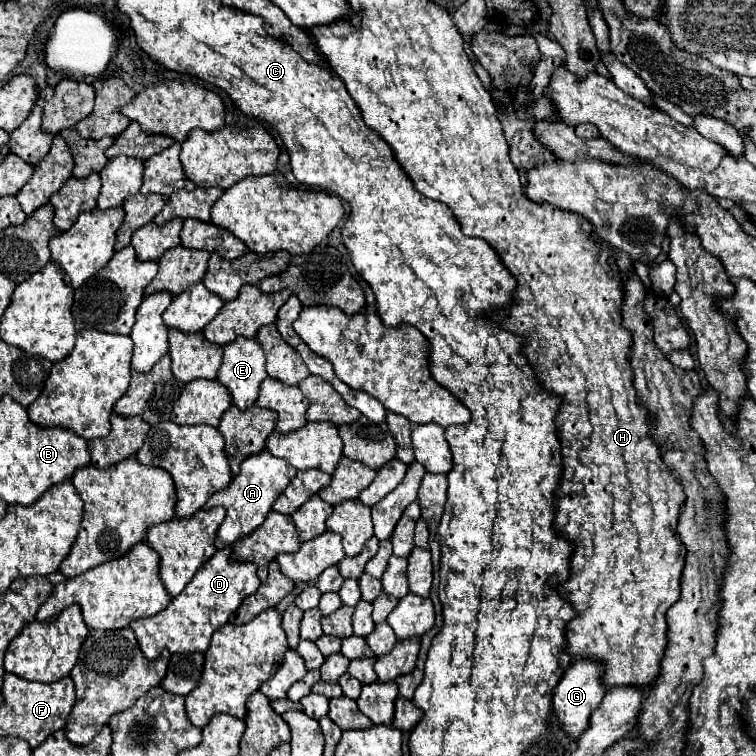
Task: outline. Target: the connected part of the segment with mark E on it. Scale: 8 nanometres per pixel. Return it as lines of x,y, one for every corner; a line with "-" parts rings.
236,339
236,343
224,347
224,359
216,379
230,391
232,405
240,411
256,403
266,377
264,351
256,339

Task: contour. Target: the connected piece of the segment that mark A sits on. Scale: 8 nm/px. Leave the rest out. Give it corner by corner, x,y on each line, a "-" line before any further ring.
266,449
260,455
250,455
248,459
244,459
240,475
236,475
232,479
232,483
214,493
208,503
204,505
204,509
212,509
216,505
222,505
226,509
226,517
218,529
218,537
216,537
216,547
224,549
234,545
238,539
250,535
254,529
258,529
266,515
272,511
274,501
280,497
280,493
290,485
290,481
296,477
296,469
284,461
284,459
276,459
272,453
268,453

